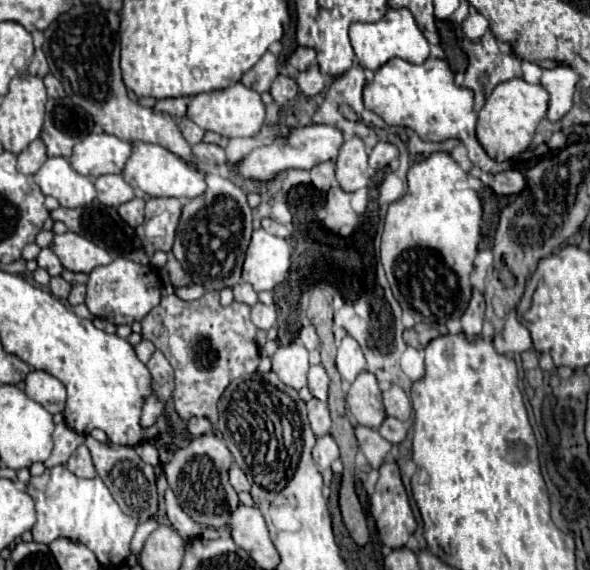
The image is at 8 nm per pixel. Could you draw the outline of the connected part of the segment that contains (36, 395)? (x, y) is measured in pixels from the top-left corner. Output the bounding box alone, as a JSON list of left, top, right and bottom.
[26,370,66,412]

